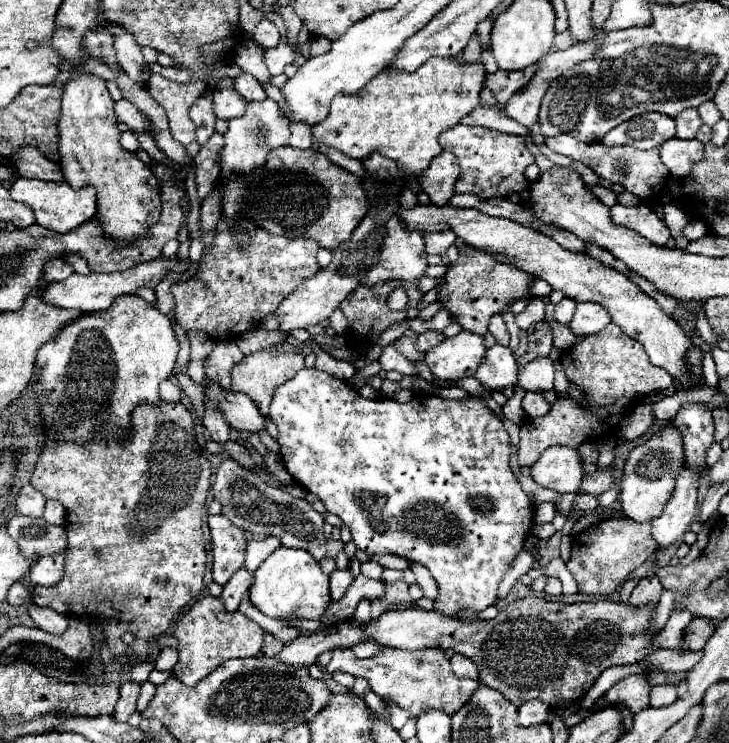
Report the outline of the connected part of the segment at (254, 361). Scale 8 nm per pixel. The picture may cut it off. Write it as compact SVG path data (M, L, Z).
M272 347L246 355L234 369L232 369L232 391L234 393L246 393L256 405L262 405L262 415L268 417L270 401L274 395L274 389L288 379L292 379L300 369L304 367L304 355L298 351L280 351L274 353Z

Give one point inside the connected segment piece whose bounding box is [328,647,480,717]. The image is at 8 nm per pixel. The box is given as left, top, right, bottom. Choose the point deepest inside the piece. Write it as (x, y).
(415, 680)

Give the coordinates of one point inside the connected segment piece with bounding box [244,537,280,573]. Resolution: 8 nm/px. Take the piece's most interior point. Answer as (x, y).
(257, 551)

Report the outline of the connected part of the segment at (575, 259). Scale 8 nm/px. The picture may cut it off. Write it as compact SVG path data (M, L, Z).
M416 205L412 209L400 207L398 217L402 219L408 231L432 233L432 231L452 229L466 245L480 249L480 251L488 251L498 261L516 265L518 269L530 275L536 275L538 279L548 281L552 289L562 291L568 299L574 299L576 303L592 301L592 303L602 305L610 313L612 323L616 323L626 335L632 335L632 339L642 341L642 347L654 365L664 367L680 383L688 381L686 351L688 351L690 339L684 335L682 327L672 317L668 317L652 297L642 293L624 273L618 273L616 269L584 253L568 251L560 247L554 239L540 235L540 231L532 231L530 227L524 227L504 217L490 217L478 209L458 209L450 205L444 205L444 207Z

